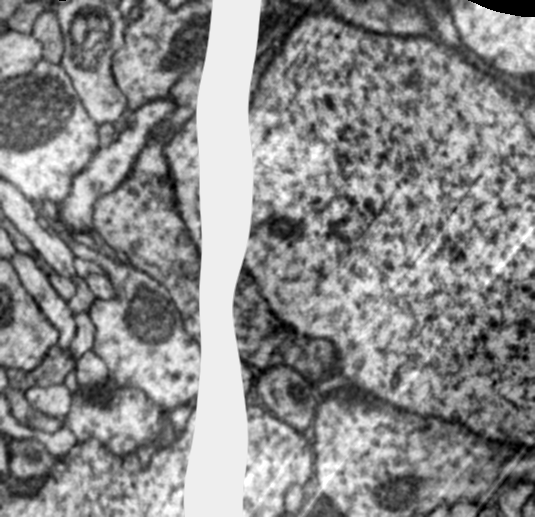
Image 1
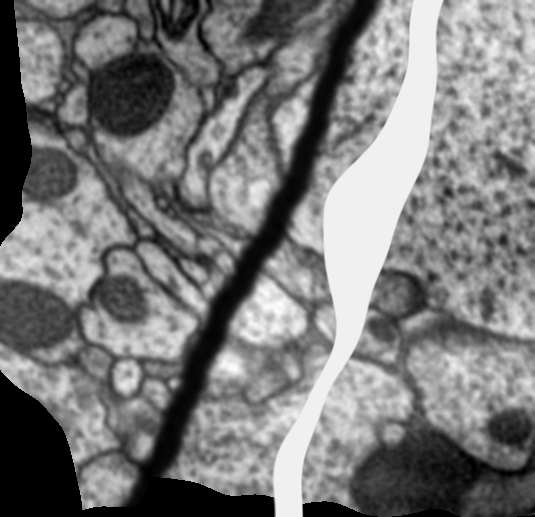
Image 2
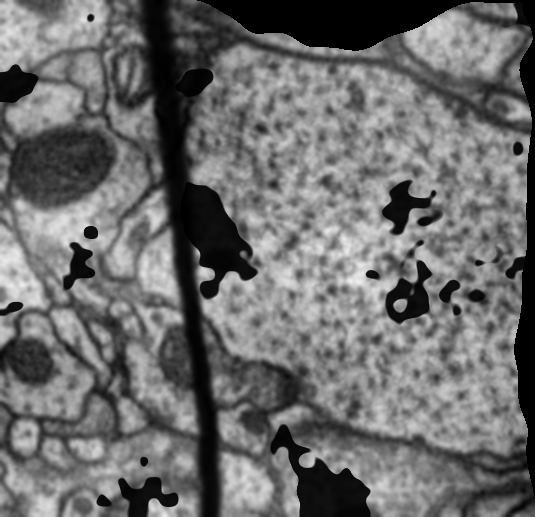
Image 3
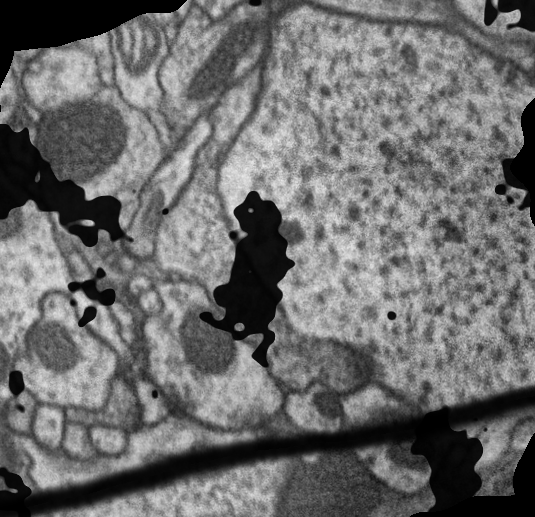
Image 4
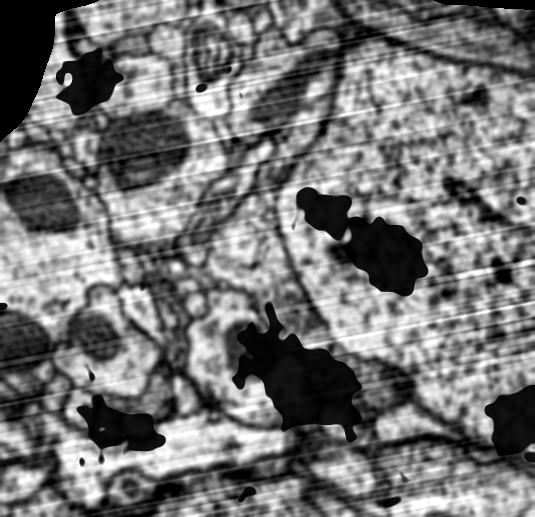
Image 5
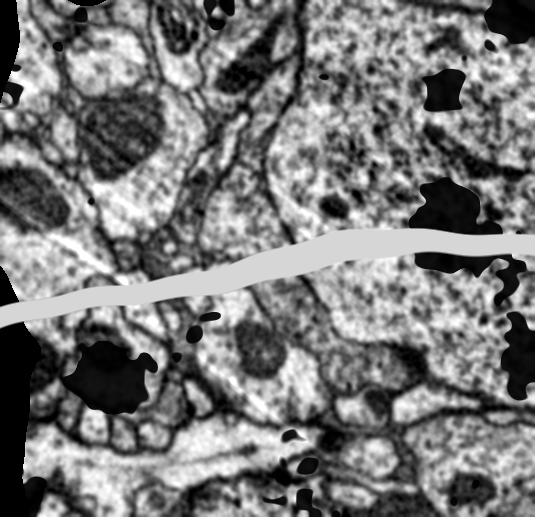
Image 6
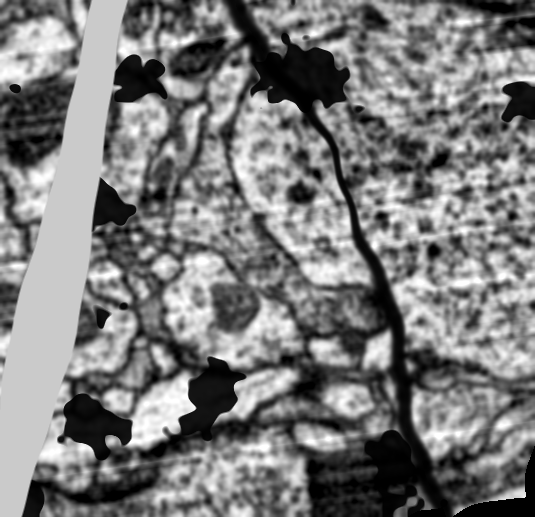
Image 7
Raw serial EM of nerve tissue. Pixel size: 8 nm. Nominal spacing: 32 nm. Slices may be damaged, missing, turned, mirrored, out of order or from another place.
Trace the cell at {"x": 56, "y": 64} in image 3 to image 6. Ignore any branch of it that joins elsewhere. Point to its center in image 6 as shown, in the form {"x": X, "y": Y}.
{"x": 92, "y": 16}

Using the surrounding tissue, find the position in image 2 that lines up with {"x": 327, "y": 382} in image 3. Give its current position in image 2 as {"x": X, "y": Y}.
{"x": 457, "y": 285}

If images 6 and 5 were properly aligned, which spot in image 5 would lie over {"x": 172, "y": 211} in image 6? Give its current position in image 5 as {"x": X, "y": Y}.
{"x": 182, "y": 232}

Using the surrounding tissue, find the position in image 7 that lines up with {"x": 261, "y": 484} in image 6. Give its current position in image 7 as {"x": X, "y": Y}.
{"x": 225, "y": 433}

